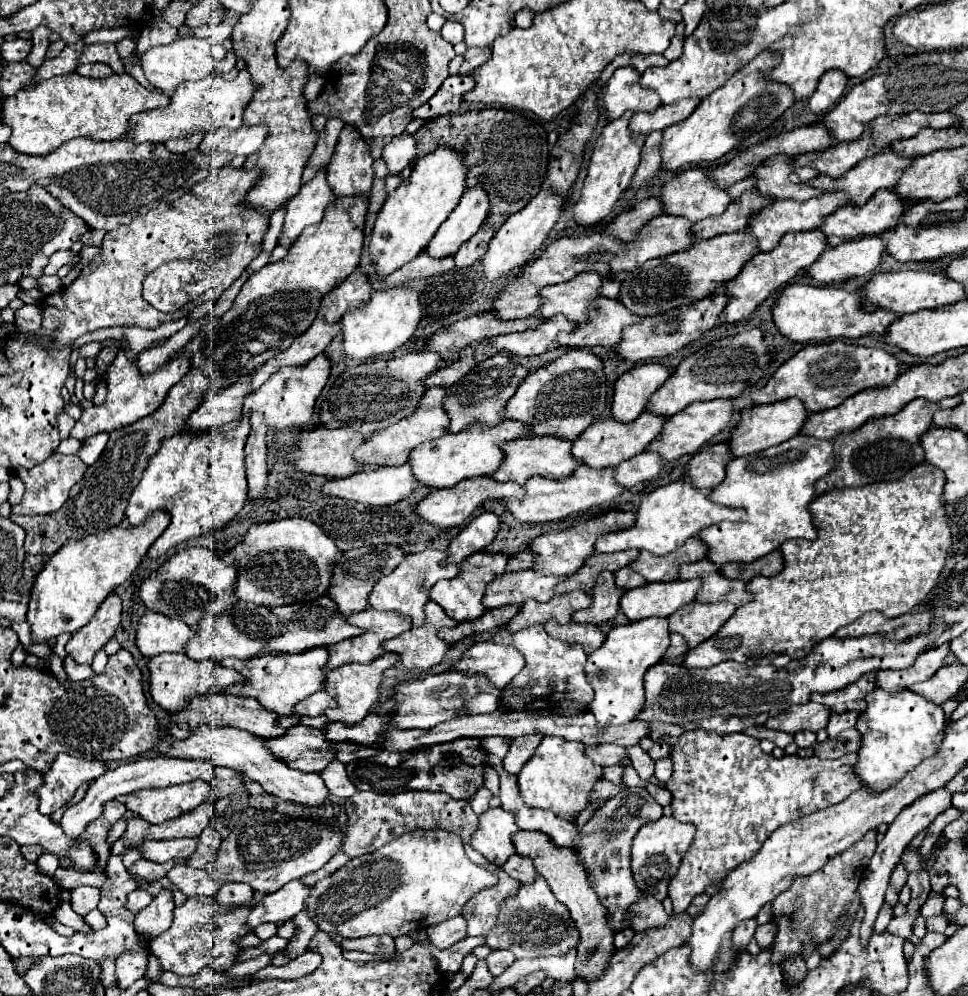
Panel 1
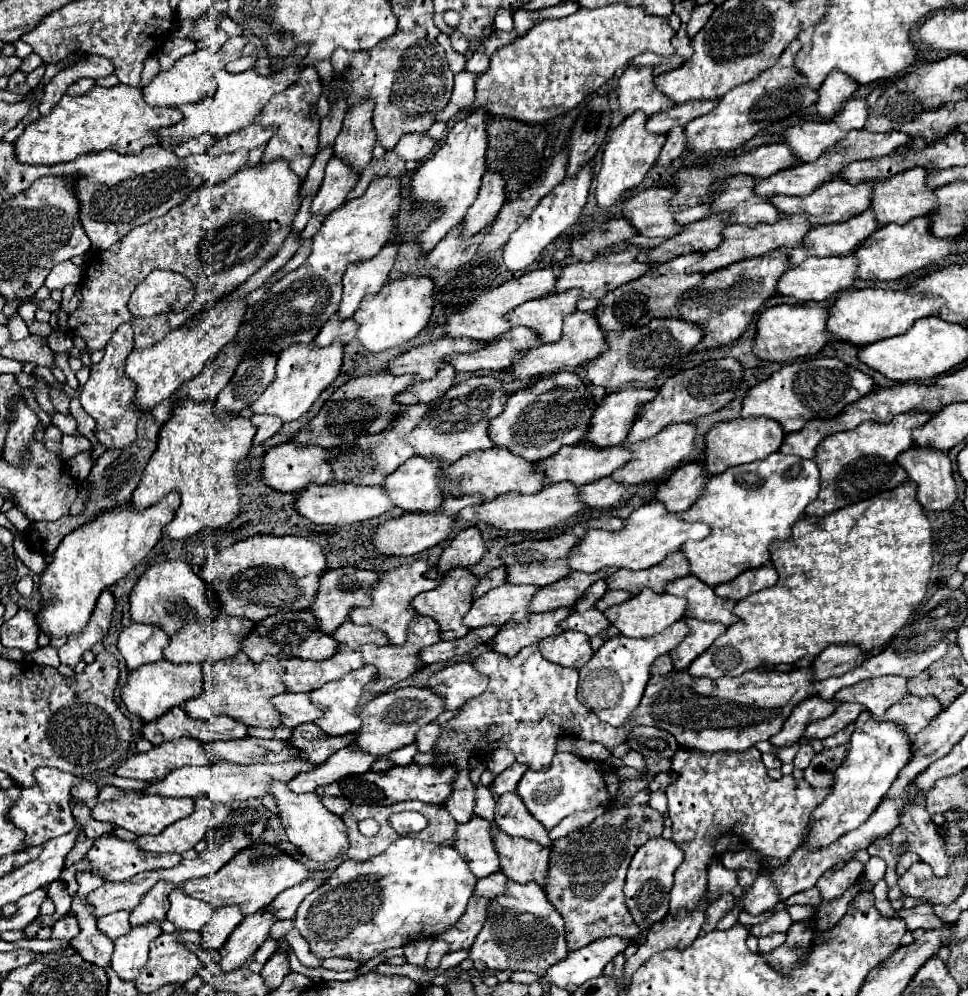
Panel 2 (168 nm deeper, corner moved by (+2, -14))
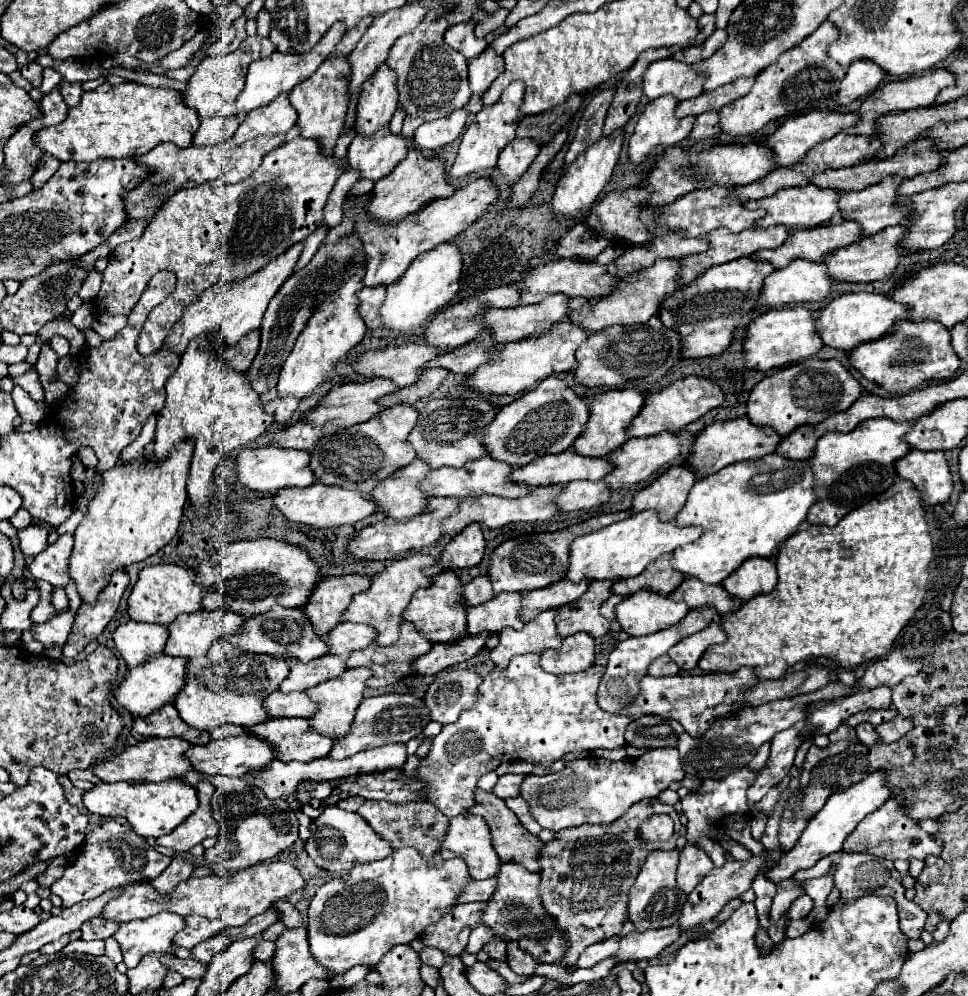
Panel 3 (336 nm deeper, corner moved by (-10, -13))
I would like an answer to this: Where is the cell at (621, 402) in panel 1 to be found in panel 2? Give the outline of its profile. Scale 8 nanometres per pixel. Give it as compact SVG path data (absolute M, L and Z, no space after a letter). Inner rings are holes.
M626 386L608 394L590 420L586 440L600 448L622 444L636 420L636 410L654 400L654 396L656 390L636 386Z

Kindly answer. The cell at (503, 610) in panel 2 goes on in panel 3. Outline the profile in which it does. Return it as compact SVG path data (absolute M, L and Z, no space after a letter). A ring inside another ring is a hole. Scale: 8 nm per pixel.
M500 593L488 603L470 607L466 611L466 631L468 635L480 633L500 633L504 627L520 629L524 623L518 619L520 593Z

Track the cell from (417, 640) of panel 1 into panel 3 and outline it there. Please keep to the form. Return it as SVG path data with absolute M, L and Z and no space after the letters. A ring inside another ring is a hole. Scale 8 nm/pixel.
M408 621L400 625L400 639L390 647L378 647L376 643L354 651L348 657L346 667L370 667L374 675L368 681L368 687L386 687L398 679L410 675L410 663L428 653L432 647L430 641L422 639L416 627Z

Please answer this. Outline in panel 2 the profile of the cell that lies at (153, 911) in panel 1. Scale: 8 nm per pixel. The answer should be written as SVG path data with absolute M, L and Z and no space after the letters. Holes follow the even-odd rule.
M158 882L152 892L148 892L142 902L132 910L130 914L130 924L132 926L144 926L150 922L164 922L166 920L166 912L170 908L168 902L168 894L174 886L166 884L166 882Z

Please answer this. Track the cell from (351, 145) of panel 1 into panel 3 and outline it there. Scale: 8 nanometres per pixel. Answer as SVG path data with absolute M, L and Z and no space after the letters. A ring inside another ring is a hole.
M380 63L380 71L364 83L356 107L356 131L360 135L372 135L374 131L386 127L398 107L396 95L396 75L388 71L386 63Z

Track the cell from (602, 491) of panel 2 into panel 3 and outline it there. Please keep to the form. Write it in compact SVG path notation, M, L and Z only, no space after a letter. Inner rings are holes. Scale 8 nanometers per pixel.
M576 481L562 487L560 497L556 497L556 507L560 507L562 513L580 511L580 509L592 509L610 499L610 489L606 483L600 481Z

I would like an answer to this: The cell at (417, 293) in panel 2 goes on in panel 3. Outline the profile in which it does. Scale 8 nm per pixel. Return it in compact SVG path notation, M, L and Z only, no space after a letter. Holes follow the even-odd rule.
M440 243L440 247L434 247L424 255L418 255L406 269L406 273L396 283L386 287L386 301L380 307L382 325L392 329L394 333L406 333L408 329L418 327L430 315L446 307L446 303L456 295L460 287L460 275L462 253L456 243Z

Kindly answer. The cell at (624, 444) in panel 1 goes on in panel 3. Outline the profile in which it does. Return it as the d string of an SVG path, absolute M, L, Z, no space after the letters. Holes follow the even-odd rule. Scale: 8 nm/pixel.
M564 451L560 455L544 455L520 469L514 469L510 473L510 481L528 487L566 485L578 479L598 481L608 475L610 469L612 465L606 459L582 457L574 451Z

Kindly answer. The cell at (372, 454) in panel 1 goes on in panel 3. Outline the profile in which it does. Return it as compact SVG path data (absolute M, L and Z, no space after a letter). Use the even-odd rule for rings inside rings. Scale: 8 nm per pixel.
M394 405L366 423L340 429L330 437L320 439L320 443L316 443L316 447L308 451L310 467L316 479L324 485L338 485L368 495L380 481L388 479L394 471L414 461L416 455L408 445L406 437L416 425L416 419L418 413L410 405Z

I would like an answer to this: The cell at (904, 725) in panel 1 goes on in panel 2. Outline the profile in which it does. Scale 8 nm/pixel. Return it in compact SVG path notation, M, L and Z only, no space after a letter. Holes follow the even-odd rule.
M864 710L854 722L850 738L850 750L840 768L834 772L834 786L830 796L812 814L812 826L804 842L810 848L822 848L832 844L840 834L864 824L872 812L880 806L882 798L890 790L898 772L912 760L914 744L908 732L896 722L876 722L868 710Z

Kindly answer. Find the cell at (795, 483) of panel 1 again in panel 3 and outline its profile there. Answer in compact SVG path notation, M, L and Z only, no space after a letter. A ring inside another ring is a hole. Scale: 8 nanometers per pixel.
M778 453L764 455L758 461L738 461L714 475L698 479L684 509L676 515L676 525L702 527L702 535L672 553L672 567L686 577L718 585L746 557L770 557L806 519L810 505L816 501L812 483L814 475L808 461L784 459Z

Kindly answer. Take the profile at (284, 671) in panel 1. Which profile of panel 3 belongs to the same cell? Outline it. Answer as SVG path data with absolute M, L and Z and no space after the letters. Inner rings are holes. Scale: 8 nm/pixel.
M218 639L210 647L208 655L188 659L184 687L174 697L174 707L178 709L184 723L202 731L222 725L252 727L268 719L268 713L262 707L264 697L276 691L278 685L288 677L288 673L290 669L280 657L242 653L226 639Z

